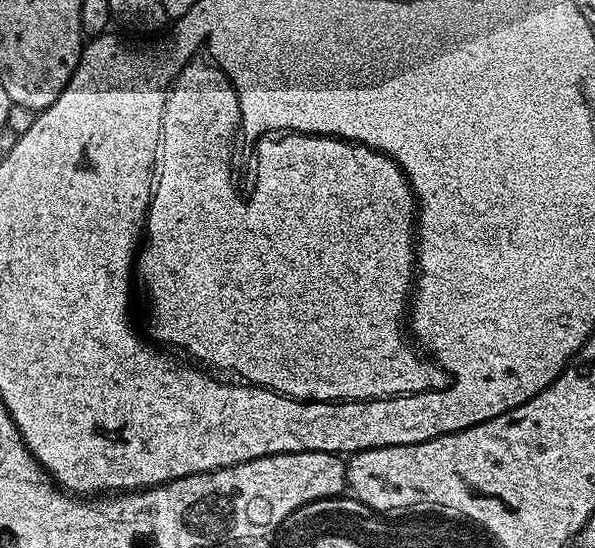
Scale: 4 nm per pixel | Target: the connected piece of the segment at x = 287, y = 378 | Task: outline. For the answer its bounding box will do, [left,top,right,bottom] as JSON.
[137,59,447,401]

